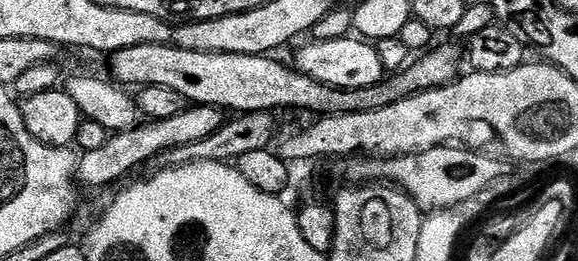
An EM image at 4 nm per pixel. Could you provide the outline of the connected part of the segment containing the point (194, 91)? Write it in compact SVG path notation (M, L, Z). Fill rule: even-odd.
M135 44L133 48L119 48L119 52L108 55L108 73L112 81L126 88L140 88L160 84L162 88L172 88L179 92L179 96L185 98L186 103L194 106L214 106L223 112L236 112L237 114L250 114L251 112L282 112L281 110L306 110L309 116L324 116L327 114L346 114L347 112L371 112L375 108L387 108L399 100L403 100L412 94L427 92L431 88L446 86L456 82L462 73L463 50L457 46L434 45L424 51L420 56L414 57L409 65L398 74L391 74L382 78L379 84L367 88L355 88L344 90L323 84L311 76L307 76L302 70L292 65L284 66L276 62L276 57L256 54L255 56L243 56L242 54L216 54L215 52L191 52L187 48L179 48L172 44Z

